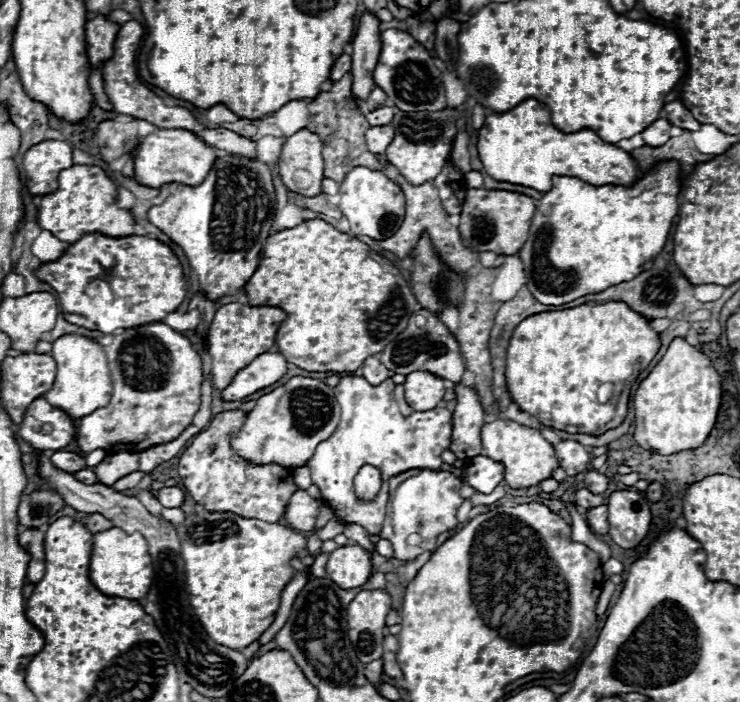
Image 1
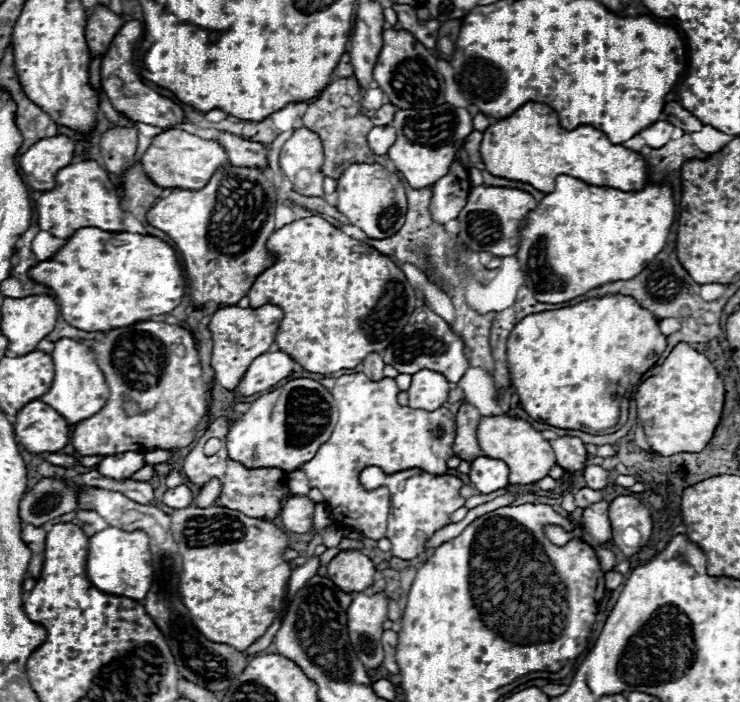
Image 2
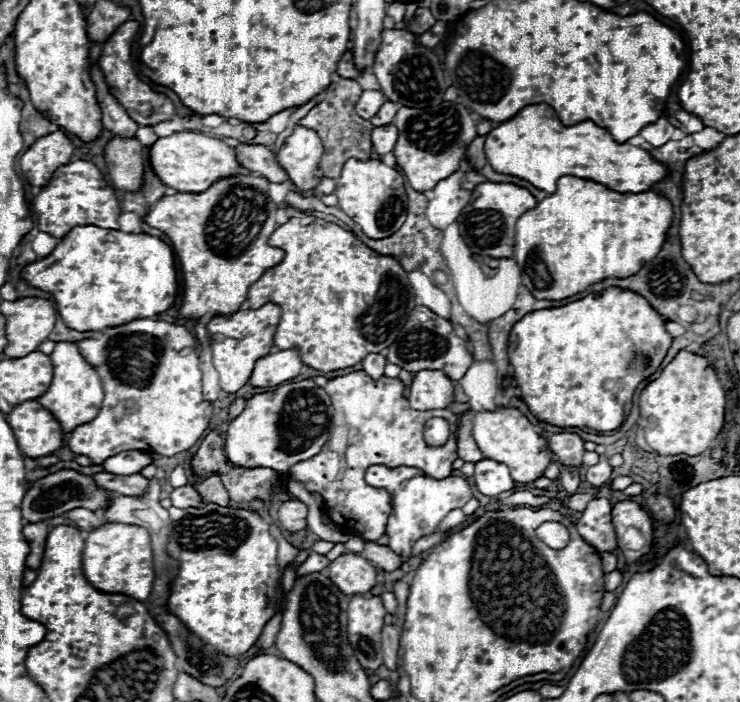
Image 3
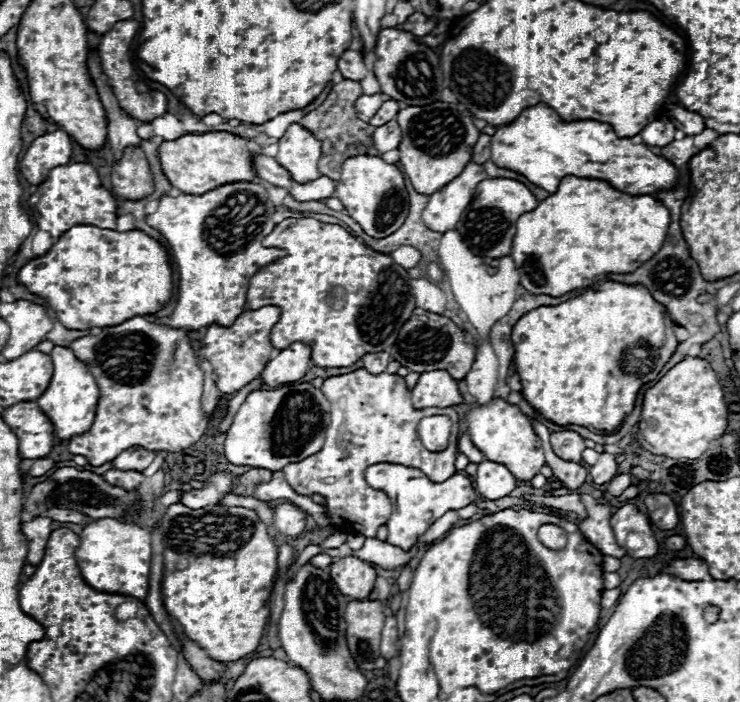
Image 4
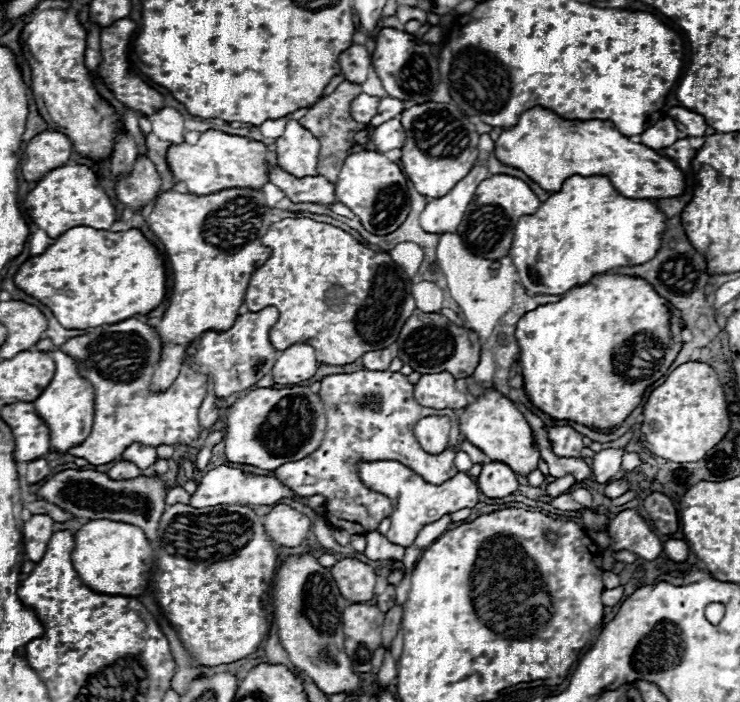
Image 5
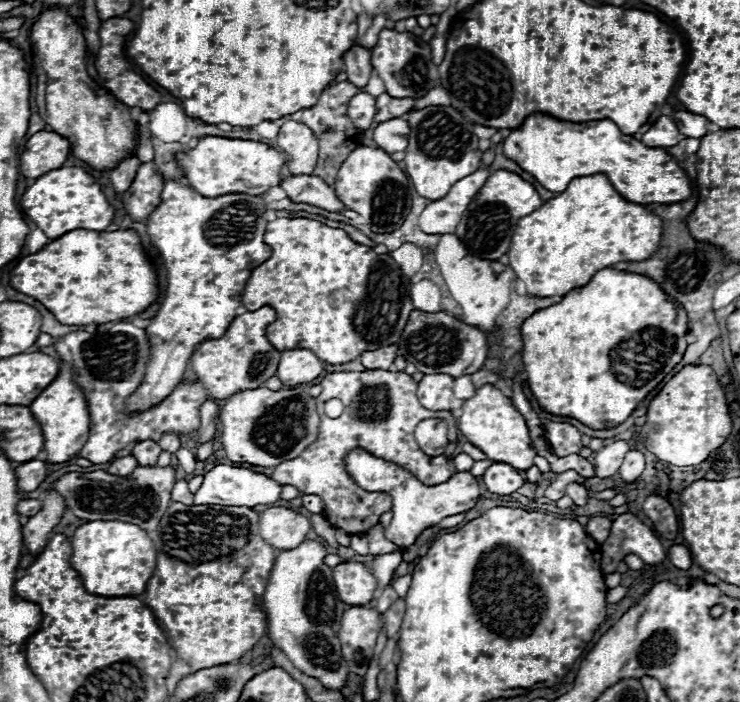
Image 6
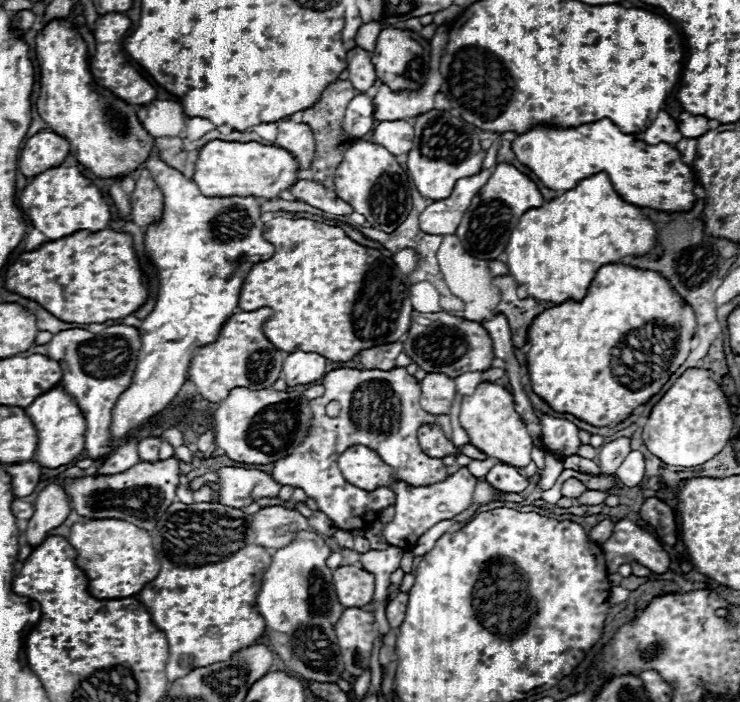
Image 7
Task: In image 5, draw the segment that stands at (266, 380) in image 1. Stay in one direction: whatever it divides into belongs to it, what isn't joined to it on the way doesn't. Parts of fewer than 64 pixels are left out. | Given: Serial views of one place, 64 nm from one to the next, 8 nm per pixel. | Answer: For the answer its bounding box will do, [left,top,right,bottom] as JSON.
[274,344,320,384]

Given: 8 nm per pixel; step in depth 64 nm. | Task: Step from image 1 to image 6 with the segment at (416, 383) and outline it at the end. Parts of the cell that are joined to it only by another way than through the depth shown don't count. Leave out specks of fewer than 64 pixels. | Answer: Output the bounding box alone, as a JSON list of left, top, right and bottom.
[418,374,464,410]

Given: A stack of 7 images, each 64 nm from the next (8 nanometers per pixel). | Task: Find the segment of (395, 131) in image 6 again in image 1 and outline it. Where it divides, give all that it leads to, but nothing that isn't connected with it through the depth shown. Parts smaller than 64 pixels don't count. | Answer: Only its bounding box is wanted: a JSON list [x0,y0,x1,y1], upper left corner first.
[366,126,394,154]

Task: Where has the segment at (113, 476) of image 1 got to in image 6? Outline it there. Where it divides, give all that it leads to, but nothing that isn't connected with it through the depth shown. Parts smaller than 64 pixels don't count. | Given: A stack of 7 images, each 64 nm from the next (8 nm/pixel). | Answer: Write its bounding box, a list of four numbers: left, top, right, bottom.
[132,442,160,466]

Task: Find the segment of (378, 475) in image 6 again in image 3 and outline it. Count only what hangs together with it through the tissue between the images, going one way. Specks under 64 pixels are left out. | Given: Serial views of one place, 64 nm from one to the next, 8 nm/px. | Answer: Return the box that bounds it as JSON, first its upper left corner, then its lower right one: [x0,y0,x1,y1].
[364,466,474,556]

